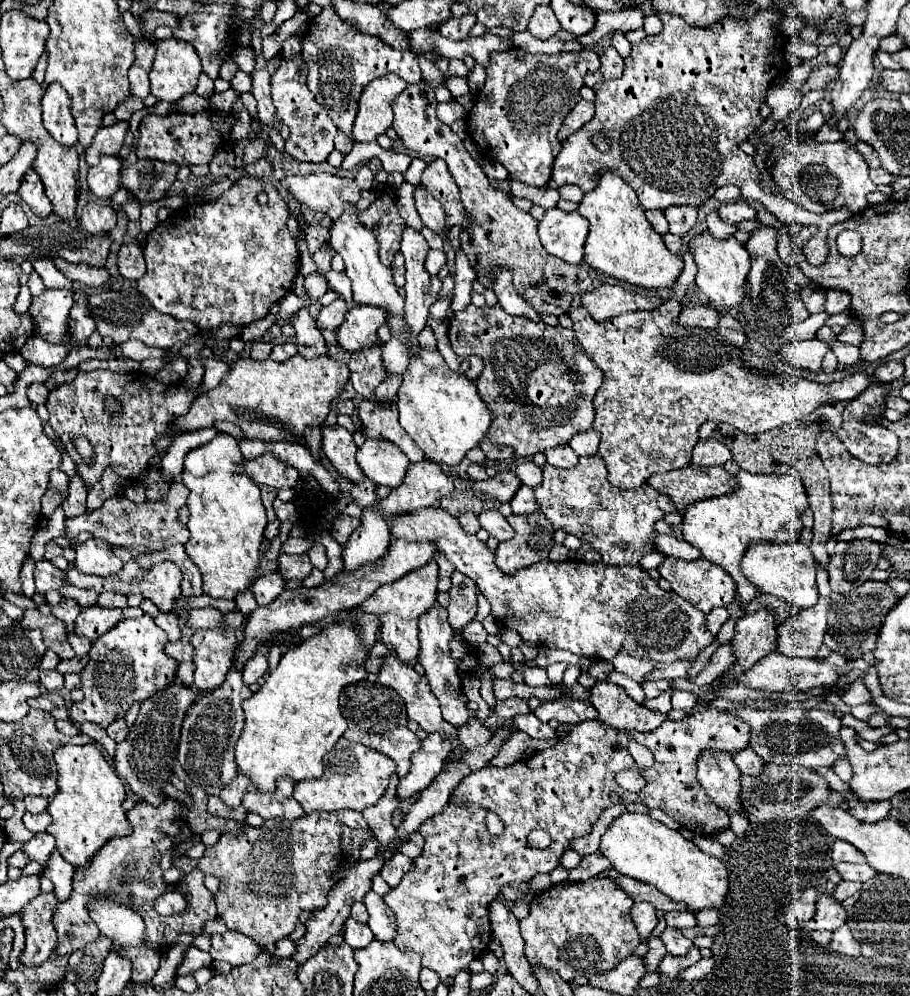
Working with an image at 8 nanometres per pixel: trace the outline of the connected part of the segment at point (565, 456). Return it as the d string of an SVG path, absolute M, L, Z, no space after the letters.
M569 444L551 448L549 452L545 452L545 456L547 456L547 462L557 468L573 468L577 464L577 454Z

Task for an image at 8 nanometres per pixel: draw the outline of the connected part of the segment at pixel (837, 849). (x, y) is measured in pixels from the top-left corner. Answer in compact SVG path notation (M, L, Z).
M835 842L833 846L833 862L851 862L851 864L865 864L865 856L847 842Z

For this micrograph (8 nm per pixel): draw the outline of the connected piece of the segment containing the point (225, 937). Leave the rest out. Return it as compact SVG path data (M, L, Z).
M225 932L225 934L215 934L211 938L211 948L209 954L215 960L229 962L231 966L241 966L241 964L251 964L261 952L273 953L275 944L270 946L259 946L255 940L249 940L249 936L241 932Z

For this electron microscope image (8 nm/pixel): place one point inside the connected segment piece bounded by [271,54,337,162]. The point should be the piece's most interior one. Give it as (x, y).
(312, 131)

